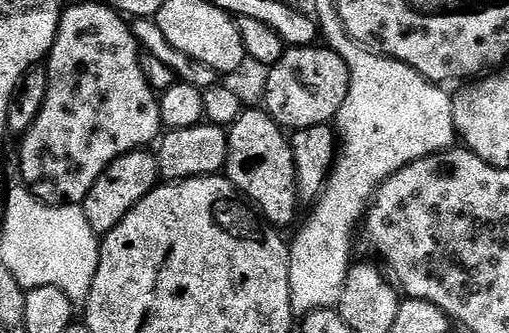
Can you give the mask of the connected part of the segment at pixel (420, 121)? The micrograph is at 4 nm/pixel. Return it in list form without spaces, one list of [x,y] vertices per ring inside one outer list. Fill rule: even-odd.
[[[338,20],[323,22],[321,36],[325,41],[326,49],[337,52],[341,60],[349,68],[349,96],[345,96],[345,104],[341,104],[339,114],[335,117],[337,127],[337,154],[334,166],[327,176],[327,184],[322,194],[314,203],[315,211],[307,218],[303,227],[298,227],[299,235],[290,239],[289,249],[289,292],[291,293],[291,308],[296,315],[306,316],[314,310],[330,310],[338,307],[341,300],[343,285],[347,273],[353,265],[351,258],[351,241],[355,238],[355,230],[360,229],[379,185],[389,176],[405,168],[410,162],[428,158],[440,150],[450,150],[456,145],[455,121],[451,107],[452,95],[446,94],[442,85],[428,82],[413,68],[395,58],[385,58],[376,54],[374,50],[355,42],[349,36],[345,24]]]

